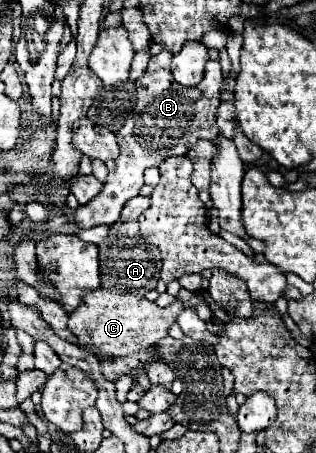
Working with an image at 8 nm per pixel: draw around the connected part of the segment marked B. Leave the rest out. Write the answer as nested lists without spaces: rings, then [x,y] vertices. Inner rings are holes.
[[[159,52],[157,56],[151,56],[149,68],[135,82],[137,104],[133,116],[125,120],[123,128],[117,132],[117,142],[121,148],[121,154],[115,160],[117,168],[107,176],[101,194],[97,194],[89,204],[83,204],[75,210],[73,220],[75,224],[79,224],[79,228],[115,224],[125,202],[139,194],[139,188],[143,186],[141,178],[145,168],[159,166],[169,156],[185,156],[189,148],[197,144],[197,140],[209,140],[211,144],[217,144],[219,128],[215,124],[215,118],[221,102],[221,64],[209,60],[205,68],[205,78],[201,80],[201,84],[197,84],[197,88],[185,88],[177,84],[169,66],[171,54]]]

